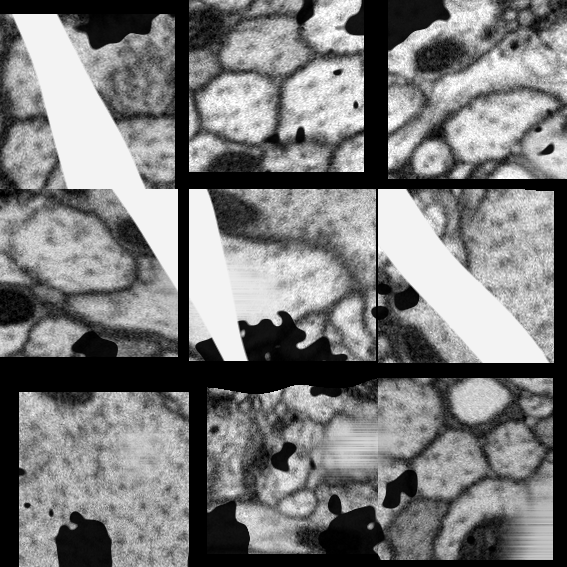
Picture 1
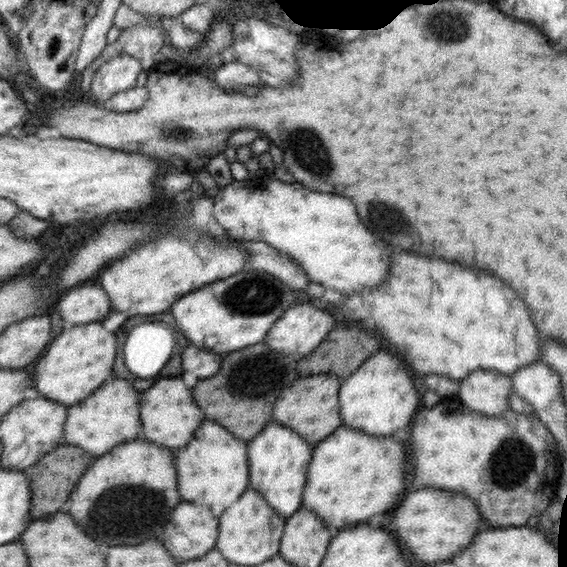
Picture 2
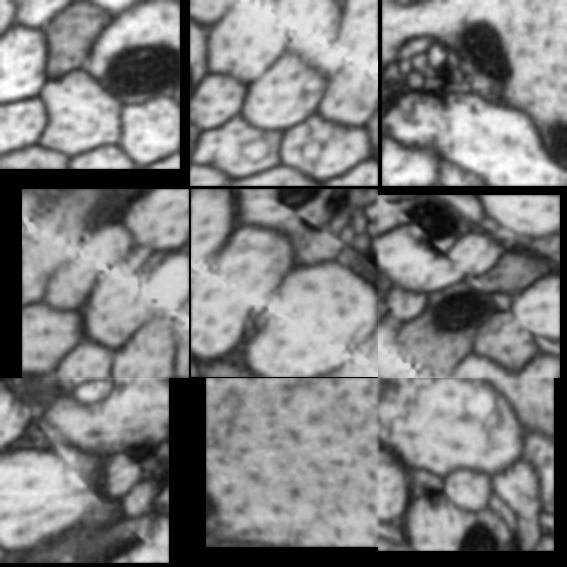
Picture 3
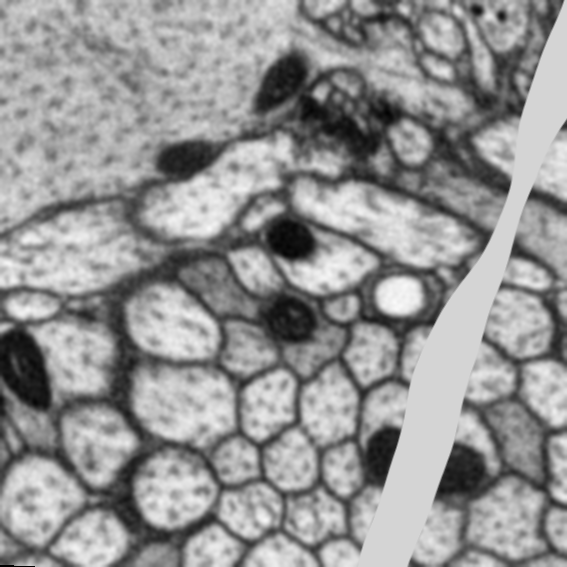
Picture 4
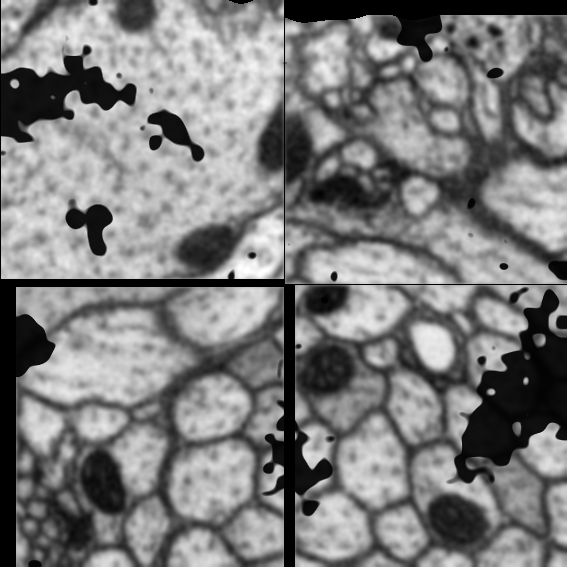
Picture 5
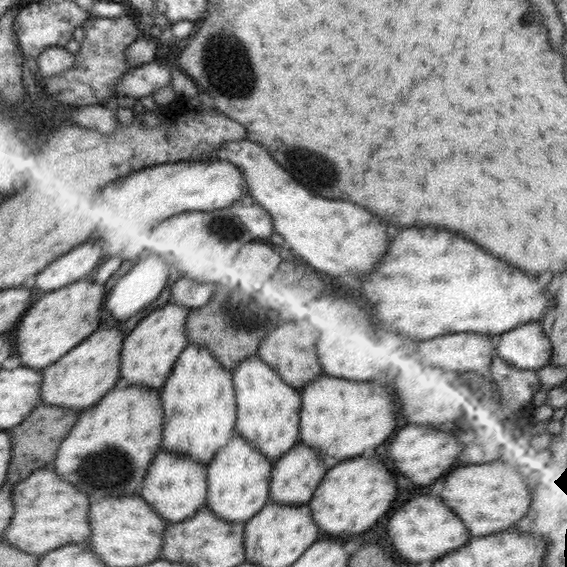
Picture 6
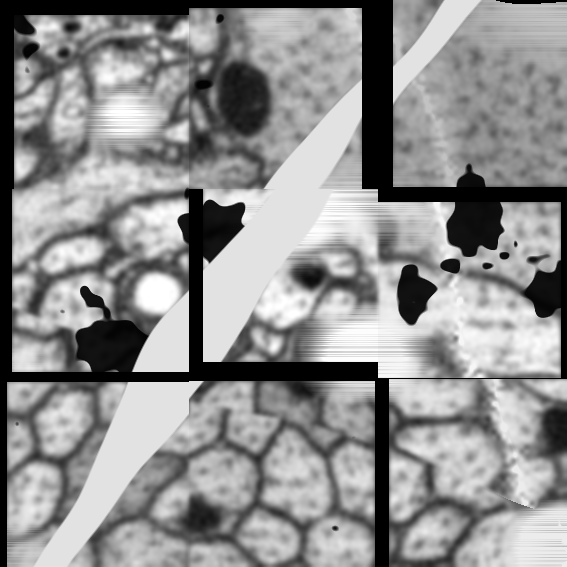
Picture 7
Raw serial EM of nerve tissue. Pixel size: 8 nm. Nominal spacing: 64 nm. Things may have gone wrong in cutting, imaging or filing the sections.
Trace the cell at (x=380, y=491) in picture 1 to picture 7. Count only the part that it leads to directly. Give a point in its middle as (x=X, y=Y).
(x=63, y=422)

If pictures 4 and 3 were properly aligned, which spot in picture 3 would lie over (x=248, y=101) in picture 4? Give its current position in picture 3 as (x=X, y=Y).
(x=510, y=60)

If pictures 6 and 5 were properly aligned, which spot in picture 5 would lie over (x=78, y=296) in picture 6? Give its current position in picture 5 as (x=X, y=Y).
(x=483, y=343)

